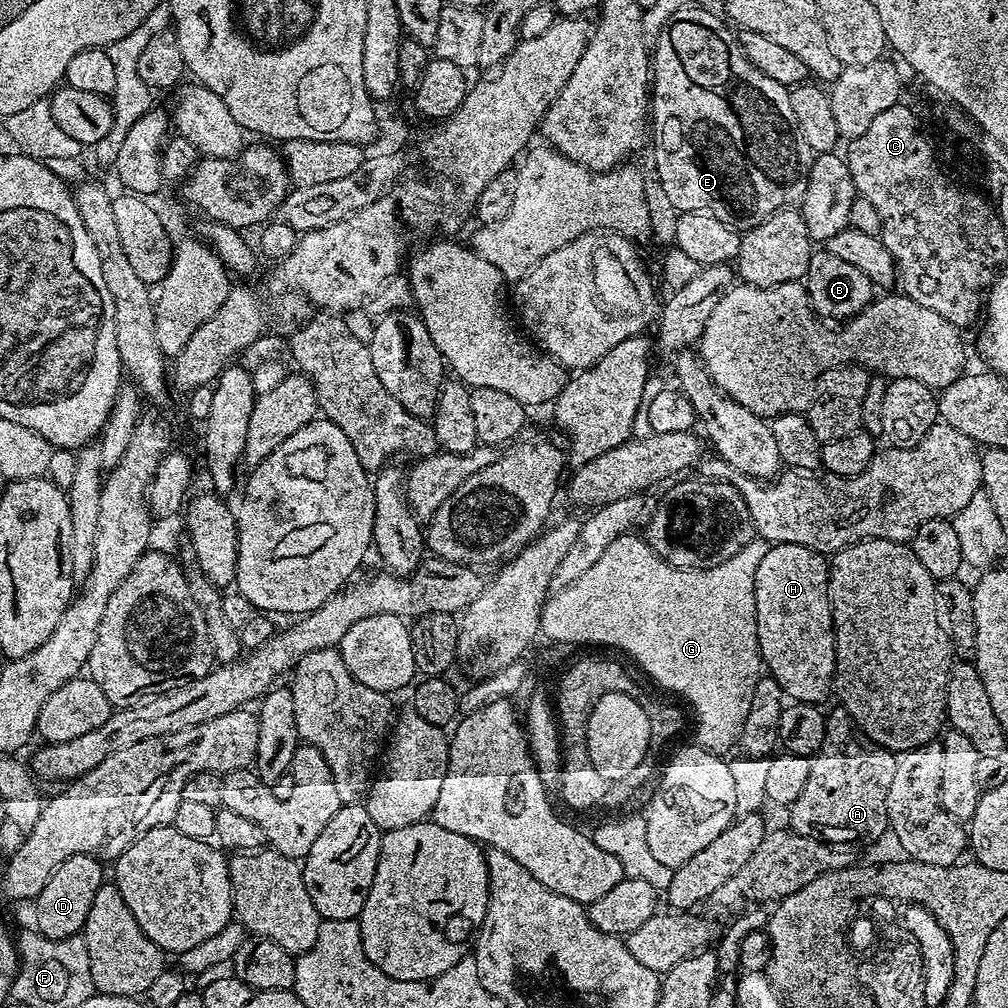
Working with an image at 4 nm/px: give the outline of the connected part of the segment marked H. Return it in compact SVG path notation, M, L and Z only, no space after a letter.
M773 544L769 547L766 558L758 562L758 574L754 574L754 602L756 603L756 633L758 634L758 646L760 658L767 675L775 680L781 693L785 697L801 704L816 704L827 694L828 688L833 687L836 674L836 633L832 630L832 603L828 600L828 570L830 564L821 553L810 550L806 546L797 544Z

